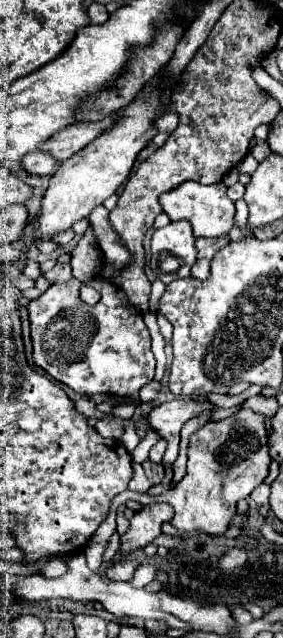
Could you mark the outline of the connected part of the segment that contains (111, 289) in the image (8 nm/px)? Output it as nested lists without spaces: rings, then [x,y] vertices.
[[[97,277],[91,279],[87,285],[101,291],[101,299],[93,307],[79,299],[81,283],[77,279],[71,279],[67,283],[53,283],[41,297],[29,303],[33,359],[37,367],[45,369],[51,377],[65,383],[79,395],[85,397],[135,395],[143,385],[151,383],[155,377],[155,357],[151,353],[151,337],[143,323],[143,315],[137,313],[133,307],[127,307],[125,293],[119,287],[115,287],[111,281]]]

